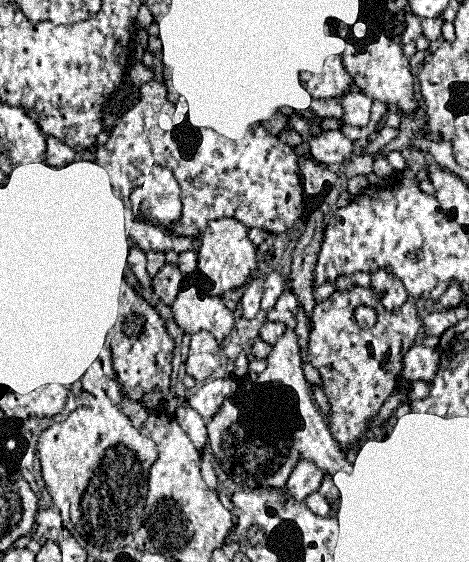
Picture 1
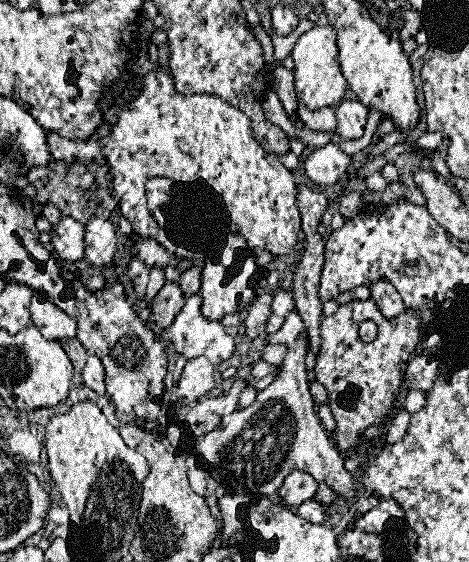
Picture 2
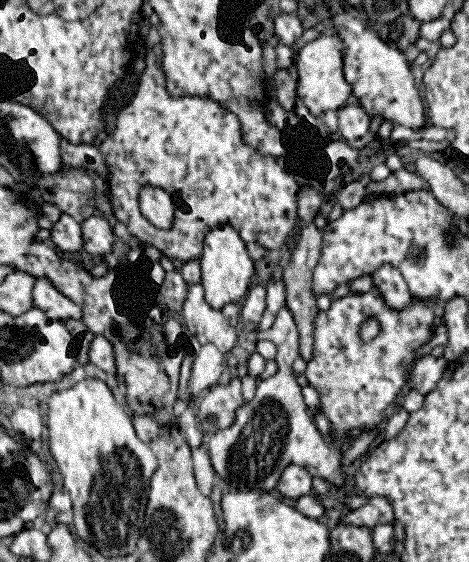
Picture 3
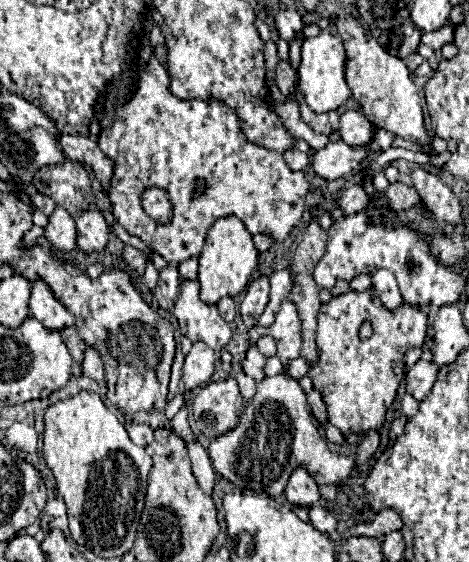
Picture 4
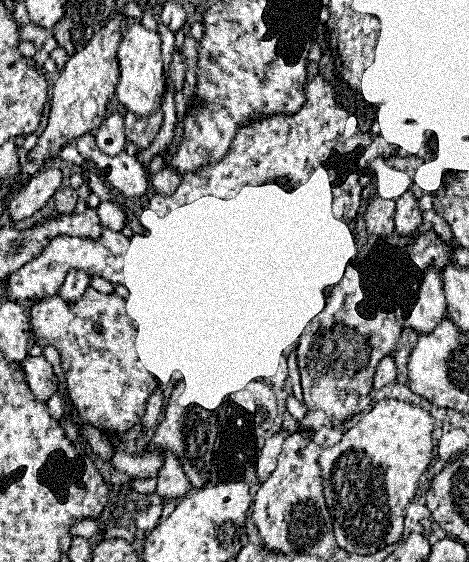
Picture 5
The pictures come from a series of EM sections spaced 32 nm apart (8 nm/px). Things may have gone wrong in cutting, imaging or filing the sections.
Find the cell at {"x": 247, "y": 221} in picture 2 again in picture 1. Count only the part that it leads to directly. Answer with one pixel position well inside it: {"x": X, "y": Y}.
{"x": 229, "y": 166}

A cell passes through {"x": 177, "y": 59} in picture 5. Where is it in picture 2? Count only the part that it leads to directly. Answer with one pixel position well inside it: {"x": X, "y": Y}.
{"x": 284, "y": 84}

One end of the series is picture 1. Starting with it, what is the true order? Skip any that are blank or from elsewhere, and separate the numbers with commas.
1, 2, 3, 4, 5

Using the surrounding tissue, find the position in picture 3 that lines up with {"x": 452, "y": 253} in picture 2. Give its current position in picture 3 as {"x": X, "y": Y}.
{"x": 460, "y": 238}

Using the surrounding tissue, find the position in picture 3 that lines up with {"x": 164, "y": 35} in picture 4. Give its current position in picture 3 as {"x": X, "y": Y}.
{"x": 160, "y": 36}

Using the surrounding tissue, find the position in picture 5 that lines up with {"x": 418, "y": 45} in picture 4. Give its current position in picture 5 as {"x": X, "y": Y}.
{"x": 57, "y": 40}

